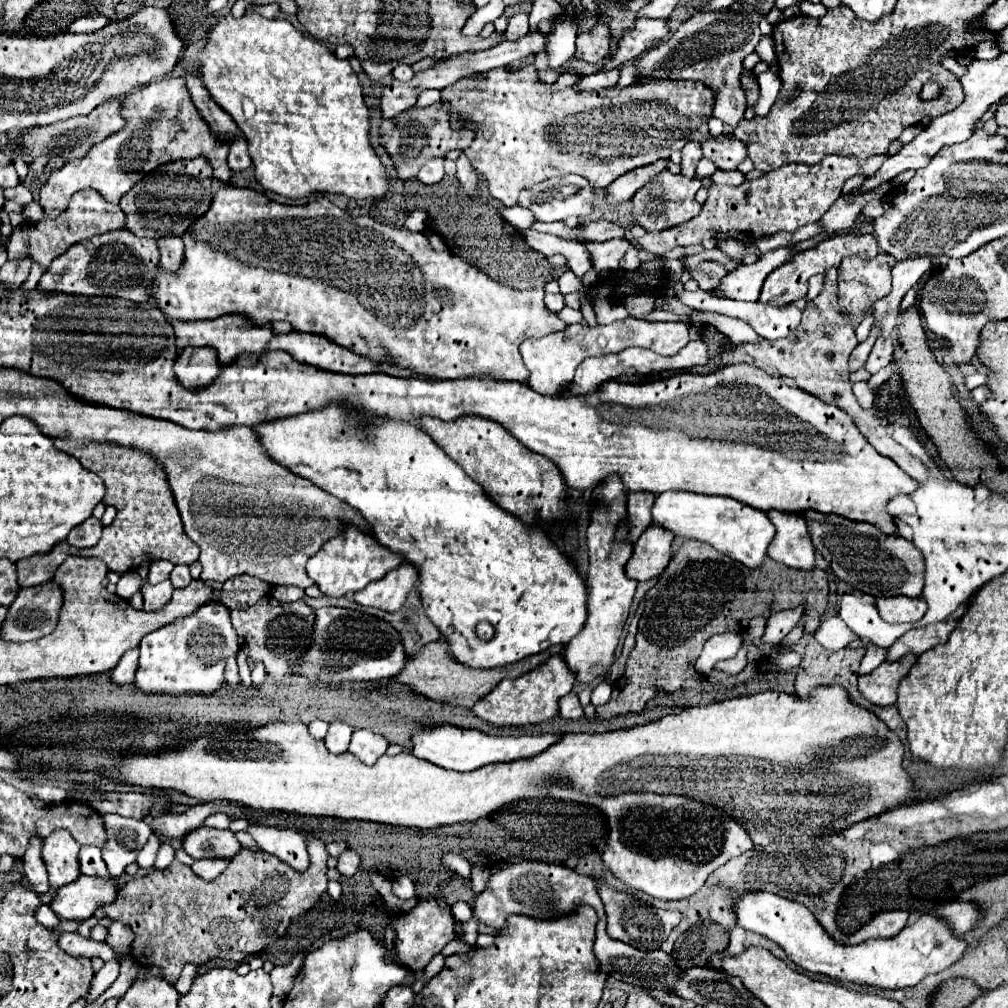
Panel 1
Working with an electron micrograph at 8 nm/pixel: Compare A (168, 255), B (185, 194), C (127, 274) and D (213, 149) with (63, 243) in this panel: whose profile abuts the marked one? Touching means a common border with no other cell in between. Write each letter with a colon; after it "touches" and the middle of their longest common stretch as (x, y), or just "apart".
A: apart
B: touches (124, 215)
C: touches (82, 241)
D: touches (83, 190)

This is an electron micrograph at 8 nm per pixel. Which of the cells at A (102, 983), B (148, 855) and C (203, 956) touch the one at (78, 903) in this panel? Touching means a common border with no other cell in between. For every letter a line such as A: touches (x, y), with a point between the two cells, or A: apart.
A: apart
B: apart
C: touches (112, 901)

